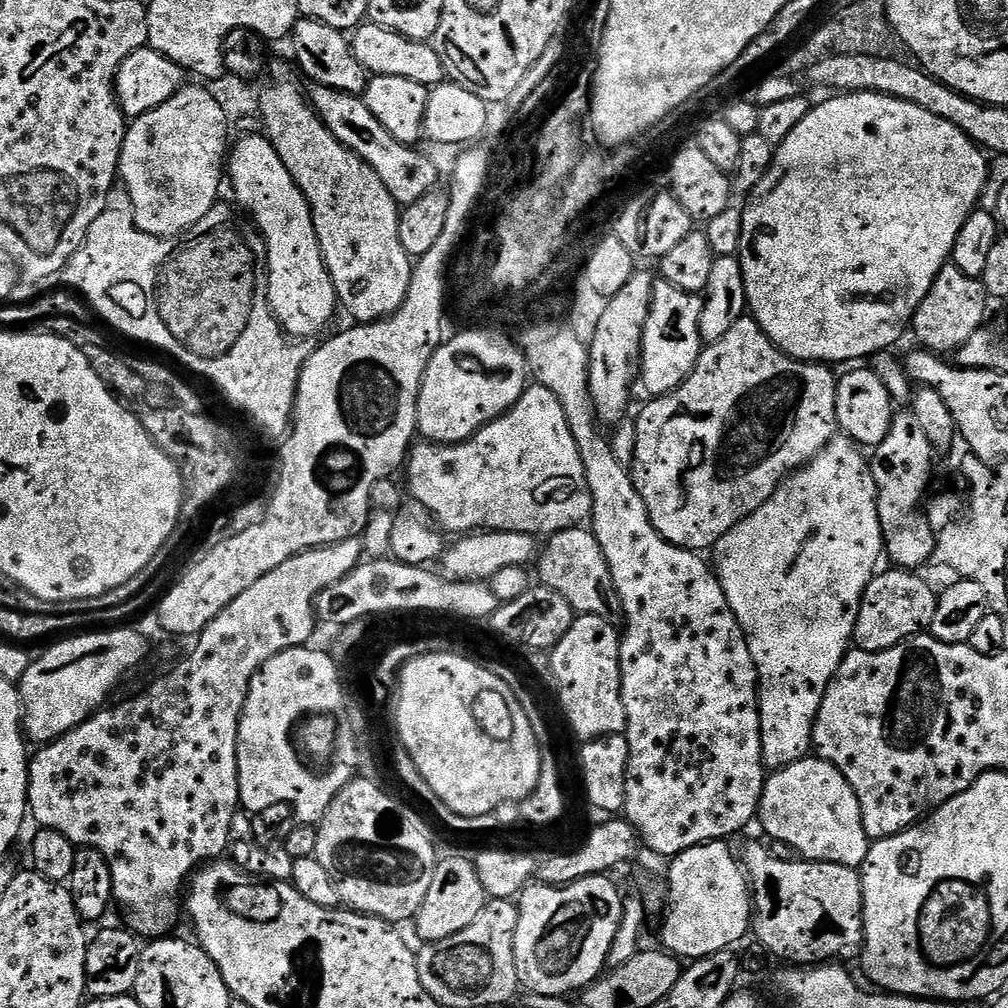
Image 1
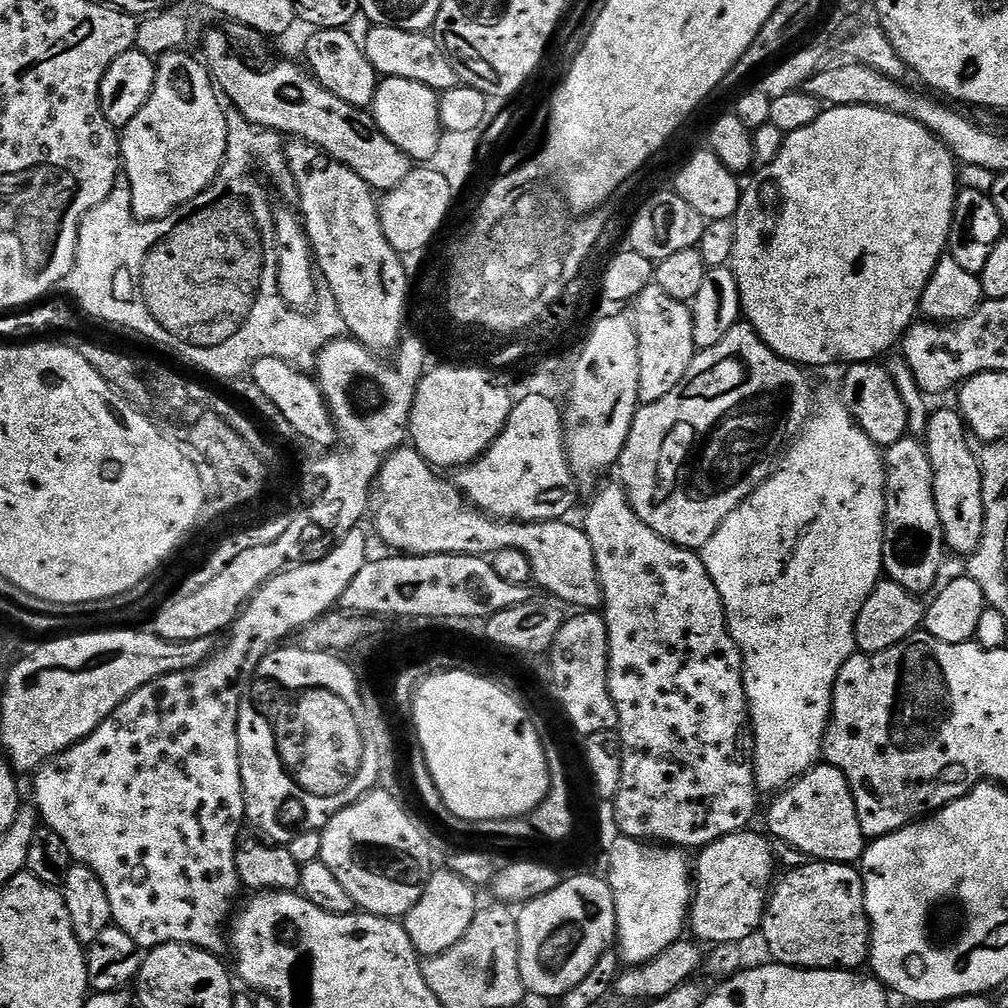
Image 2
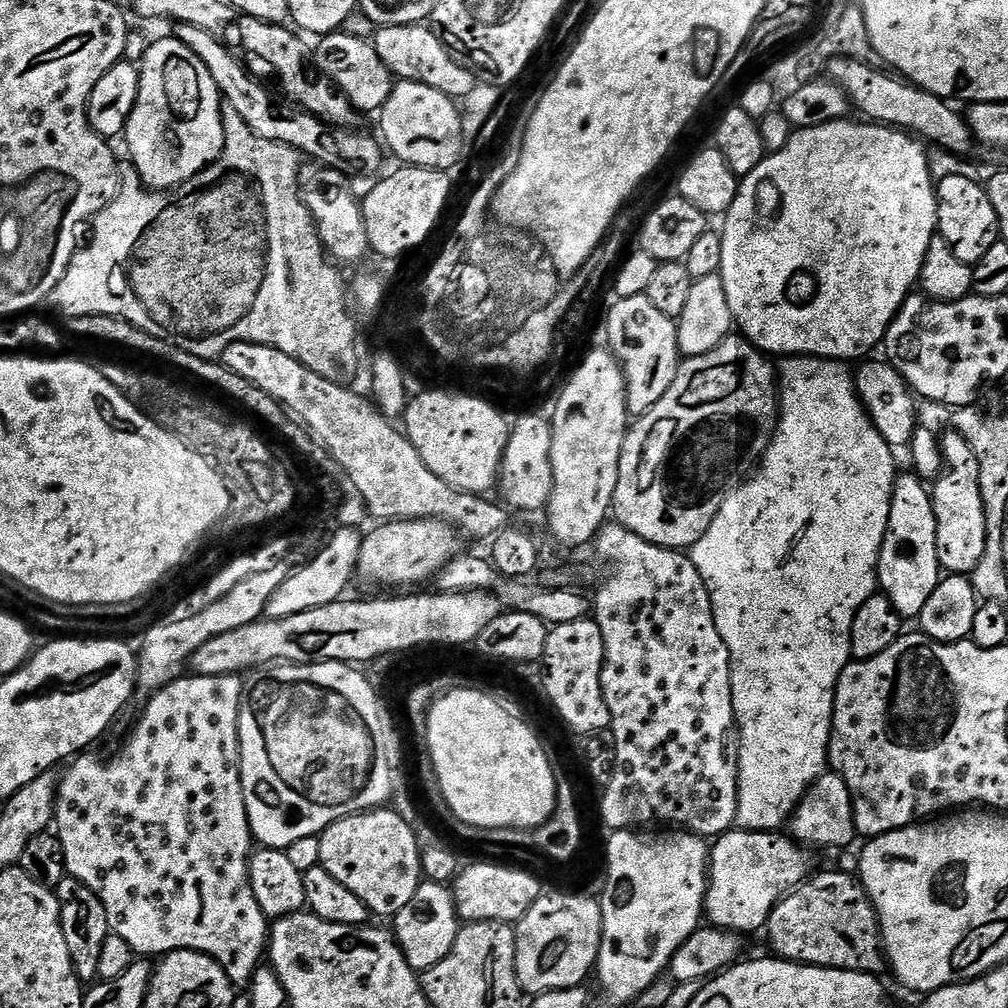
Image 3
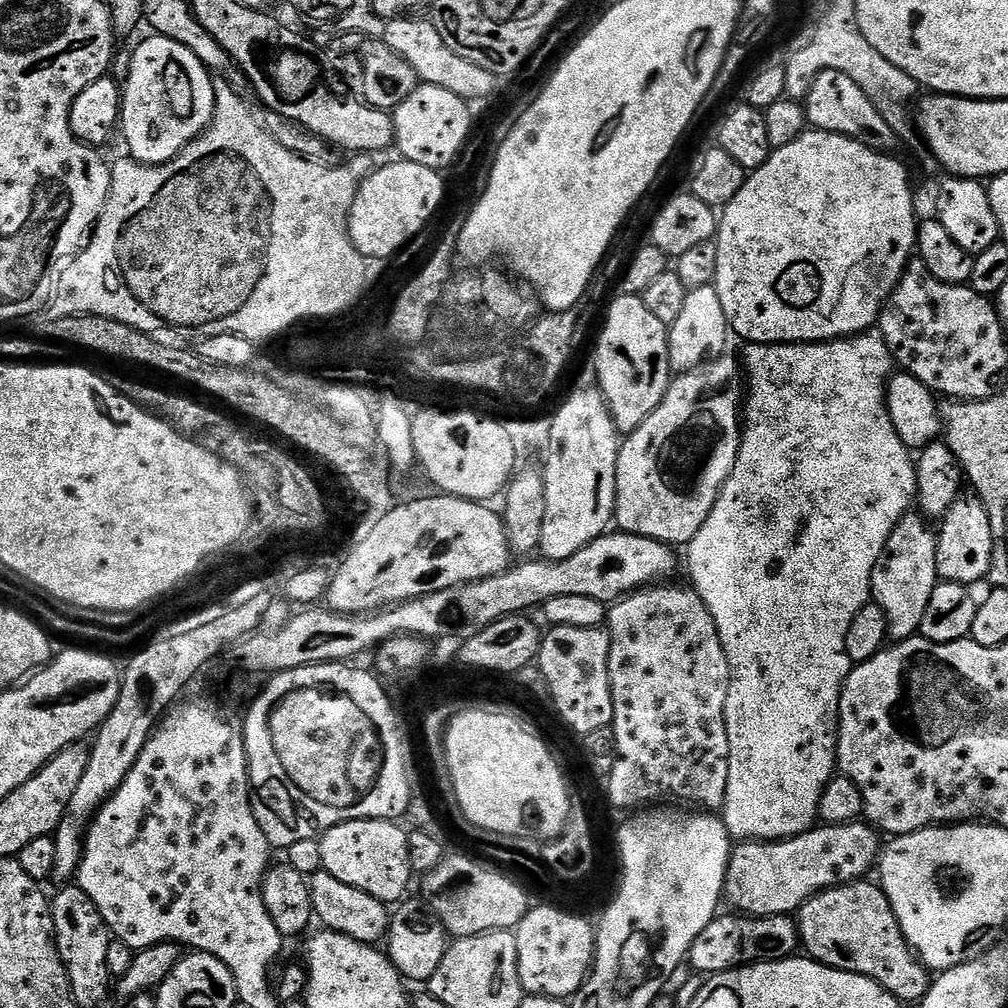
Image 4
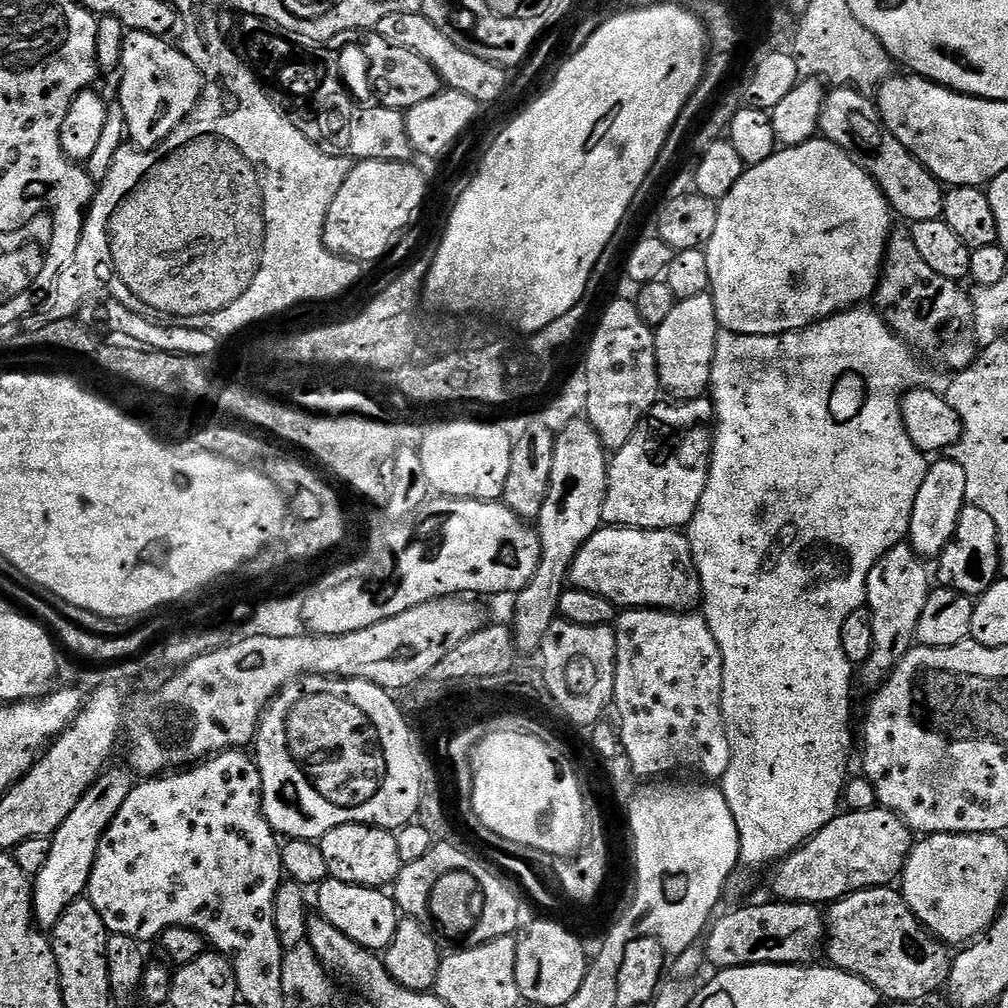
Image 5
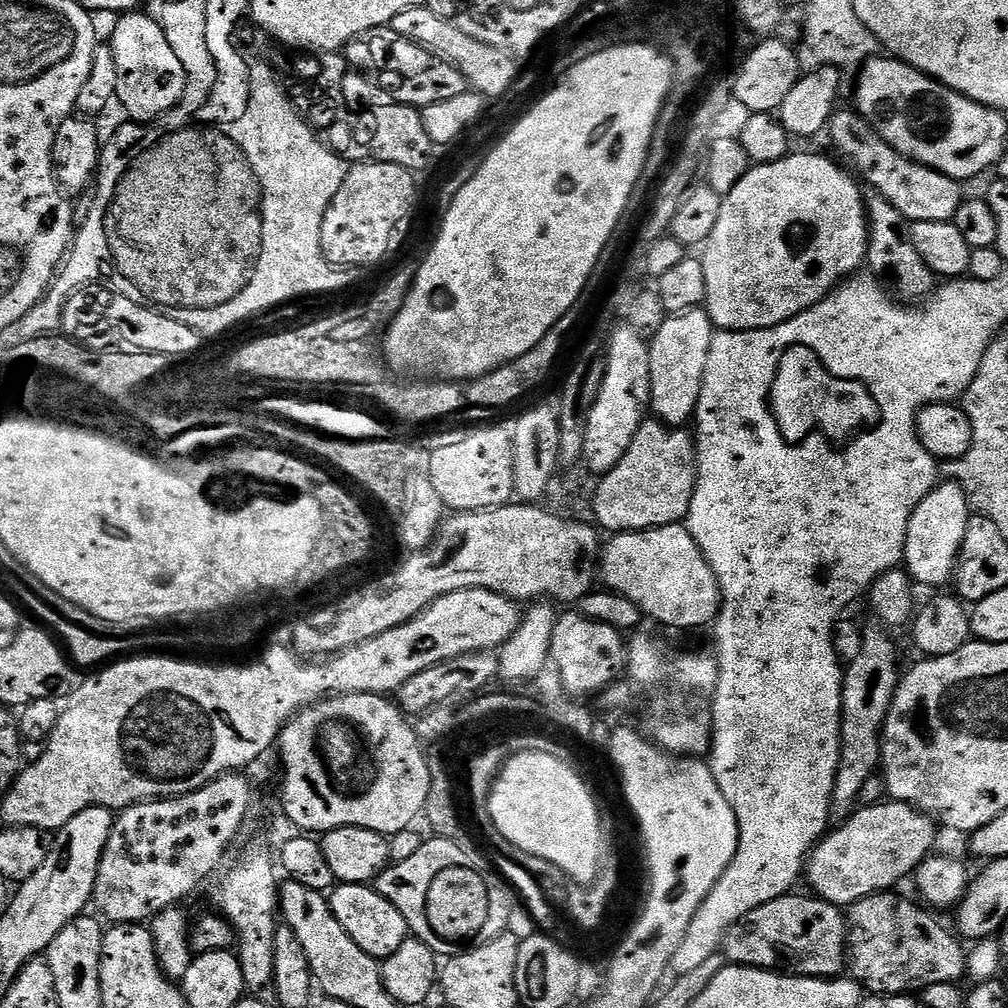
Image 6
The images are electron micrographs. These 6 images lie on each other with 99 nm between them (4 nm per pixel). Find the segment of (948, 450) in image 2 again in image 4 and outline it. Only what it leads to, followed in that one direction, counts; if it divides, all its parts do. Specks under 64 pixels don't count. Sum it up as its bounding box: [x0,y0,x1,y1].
[936,494,992,586]

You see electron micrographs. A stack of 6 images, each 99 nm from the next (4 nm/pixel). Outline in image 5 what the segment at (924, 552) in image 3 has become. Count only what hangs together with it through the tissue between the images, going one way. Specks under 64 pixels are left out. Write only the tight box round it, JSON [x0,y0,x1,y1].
[858,542,930,690]

